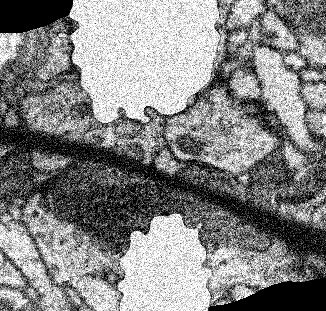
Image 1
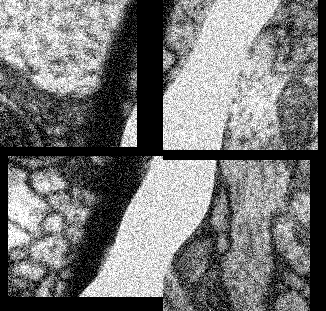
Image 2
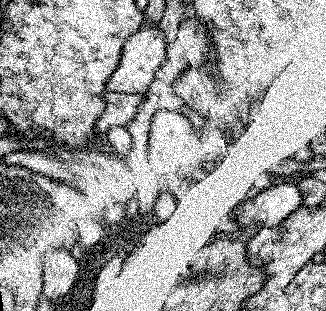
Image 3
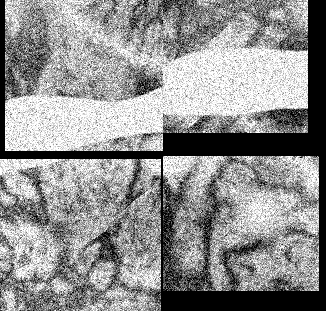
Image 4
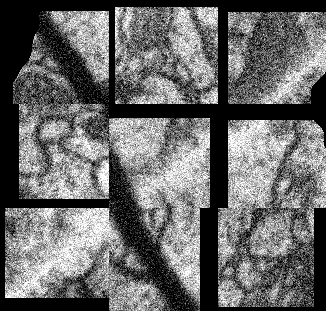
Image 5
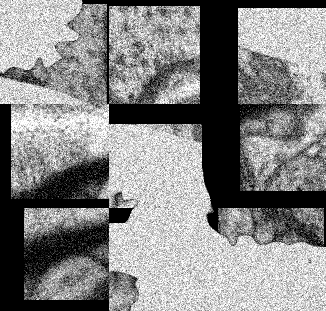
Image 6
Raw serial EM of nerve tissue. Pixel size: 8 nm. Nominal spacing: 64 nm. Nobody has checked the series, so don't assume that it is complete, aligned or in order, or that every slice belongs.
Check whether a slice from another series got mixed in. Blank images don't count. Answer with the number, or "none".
1

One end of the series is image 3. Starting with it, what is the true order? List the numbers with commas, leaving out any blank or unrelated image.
3, 6, 2, 4, 5

